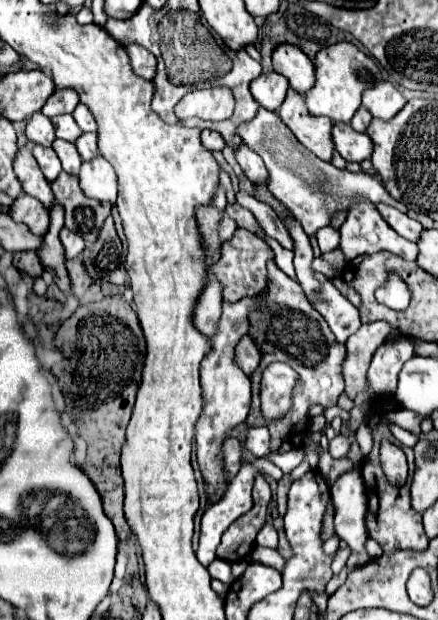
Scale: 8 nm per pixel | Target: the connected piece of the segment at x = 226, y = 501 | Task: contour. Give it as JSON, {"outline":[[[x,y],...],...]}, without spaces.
{"outline":[[[257,459],[257,461],[253,461],[253,463],[245,463],[245,465],[241,467],[241,471],[237,473],[237,477],[233,477],[233,481],[229,483],[225,495],[223,495],[213,507],[209,507],[209,509],[205,511],[201,519],[201,534],[196,557],[206,568],[217,558],[216,548],[221,541],[222,534],[231,523],[253,507],[251,489],[253,489],[253,481],[255,481],[257,473],[261,473],[261,475],[265,475],[265,477],[271,477],[271,479],[275,479],[275,481],[279,481],[279,479],[283,477],[281,469],[279,469],[277,465],[273,465],[271,461],[267,461],[267,459]]]}

